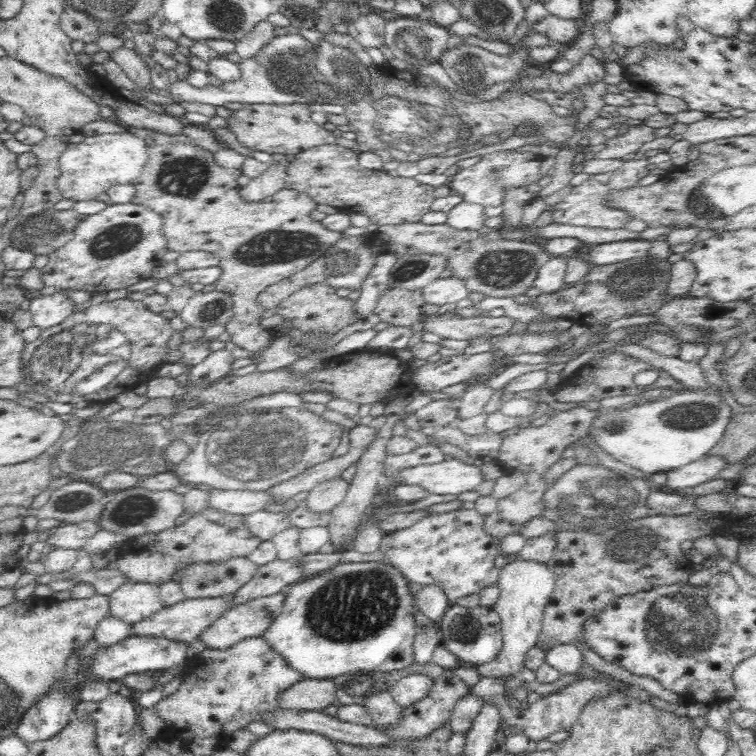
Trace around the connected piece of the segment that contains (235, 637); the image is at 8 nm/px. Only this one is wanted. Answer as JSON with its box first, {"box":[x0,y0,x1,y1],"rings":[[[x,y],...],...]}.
{"box":[199,592,284,651],"rings":[[[278,592],[232,606],[203,629],[199,639],[208,649],[222,651],[241,640],[262,637],[271,621],[282,612],[284,600],[284,594]]]}

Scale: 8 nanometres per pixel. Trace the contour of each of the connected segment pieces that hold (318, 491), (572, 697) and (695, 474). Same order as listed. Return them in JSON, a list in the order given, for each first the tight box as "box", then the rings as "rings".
[{"box":[306,477,348,512],"rings":[[[341,477],[320,482],[306,494],[306,507],[312,512],[329,512],[342,502],[348,487]]]},{"box":[517,679,618,743],"rings":[[[578,679],[577,681],[560,687],[557,691],[542,696],[541,699],[522,707],[522,720],[518,720],[517,727],[524,731],[524,735],[530,739],[532,743],[547,739],[551,734],[560,731],[570,730],[576,722],[584,705],[592,697],[598,697],[610,691],[618,691],[606,682],[599,679]]]},{"box":[666,455,724,491],"rings":[[[706,455],[696,462],[666,472],[666,486],[679,491],[716,479],[722,470],[724,470],[724,457]]]}]

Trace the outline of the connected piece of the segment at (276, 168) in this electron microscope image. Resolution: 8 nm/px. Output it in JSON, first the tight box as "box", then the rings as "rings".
{"box":[239,157,289,202],"rings":[[[275,157],[260,176],[250,179],[248,184],[239,188],[242,200],[260,202],[260,200],[264,200],[264,198],[284,189],[288,165],[289,163],[285,161],[284,157]]]}

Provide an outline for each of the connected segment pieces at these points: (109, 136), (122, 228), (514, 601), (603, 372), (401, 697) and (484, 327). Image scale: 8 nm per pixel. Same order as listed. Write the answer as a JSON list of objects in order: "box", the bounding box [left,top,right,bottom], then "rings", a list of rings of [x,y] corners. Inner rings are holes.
[{"box":[57,130,147,200],"rings":[[[129,130],[89,136],[79,144],[70,143],[60,155],[57,187],[66,200],[94,200],[98,194],[104,194],[111,186],[132,183],[142,172],[147,157],[146,143]]]},{"box":[42,201,167,295],"rings":[[[132,201],[123,204],[111,204],[108,205],[104,210],[97,212],[96,214],[92,214],[87,216],[85,220],[80,221],[77,224],[76,229],[74,230],[74,239],[70,240],[67,244],[64,244],[60,249],[56,250],[54,253],[50,253],[49,262],[46,267],[42,268],[42,281],[44,282],[45,287],[54,287],[55,290],[87,290],[93,295],[97,295],[98,293],[108,293],[110,290],[120,290],[127,289],[129,286],[132,286],[138,282],[142,282],[142,280],[146,280],[151,278],[152,271],[154,267],[158,266],[161,262],[163,262],[164,255],[167,252],[167,239],[164,237],[162,233],[162,222],[163,218],[157,212],[154,212],[148,207],[144,207],[139,204],[134,204]]]},{"box":[475,559,555,679],"rings":[[[508,559],[508,564],[499,569],[498,585],[499,597],[494,609],[500,617],[503,645],[498,654],[490,662],[476,665],[475,667],[482,677],[506,679],[509,675],[517,675],[525,667],[525,654],[530,648],[536,647],[541,631],[543,612],[546,604],[549,603],[549,598],[555,587],[555,574],[547,567],[547,563]]]},{"box":[558,353,685,402],"rings":[[[612,353],[601,359],[592,359],[588,364],[577,370],[572,378],[564,378],[558,385],[558,402],[592,402],[602,398],[611,398],[622,395],[638,395],[648,392],[652,389],[672,389],[679,391],[685,389],[681,383],[676,382],[668,372],[661,369],[655,369],[650,363],[645,363],[635,357],[624,355],[624,353]],[[646,370],[656,371],[659,375],[656,382],[650,386],[637,386],[633,379],[639,373]]]},{"box":[388,673,432,708],"rings":[[[413,673],[395,682],[388,691],[400,707],[407,708],[422,700],[432,687],[432,679],[422,673]]]},{"box":[420,313,515,340],"rings":[[[507,313],[501,318],[491,317],[472,317],[463,318],[462,316],[452,315],[448,317],[446,315],[428,316],[426,320],[420,323],[421,329],[426,332],[432,332],[440,338],[446,340],[470,340],[482,335],[490,336],[502,336],[502,334],[508,334],[511,332],[515,320],[511,317],[511,314]]]}]

